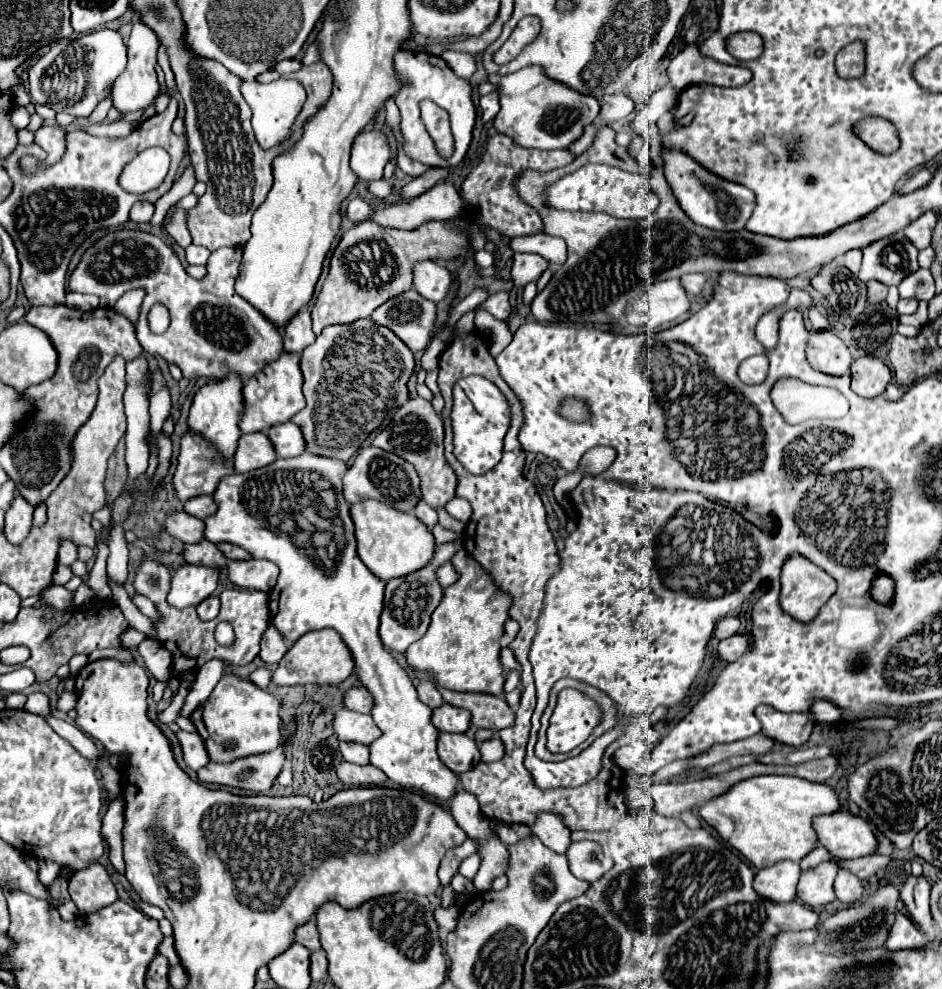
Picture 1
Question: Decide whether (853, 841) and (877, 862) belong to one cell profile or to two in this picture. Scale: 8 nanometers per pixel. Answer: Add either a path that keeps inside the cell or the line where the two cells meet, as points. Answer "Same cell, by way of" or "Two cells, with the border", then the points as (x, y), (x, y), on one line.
Two cells, with the border (832, 859), (841, 859), (844, 861), (849, 861), (854, 859), (863, 859), (864, 857), (872, 856), (877, 853)

